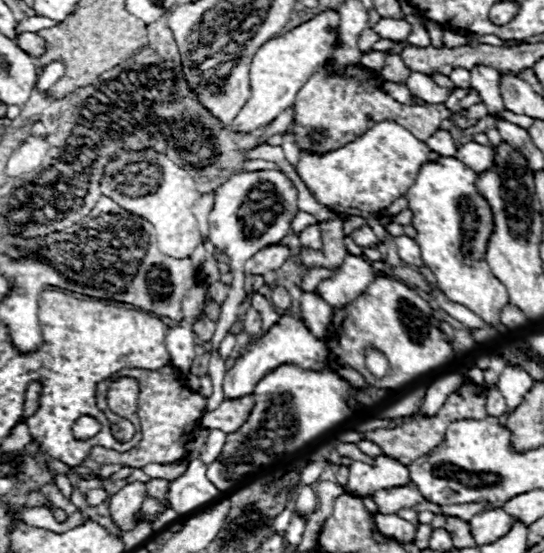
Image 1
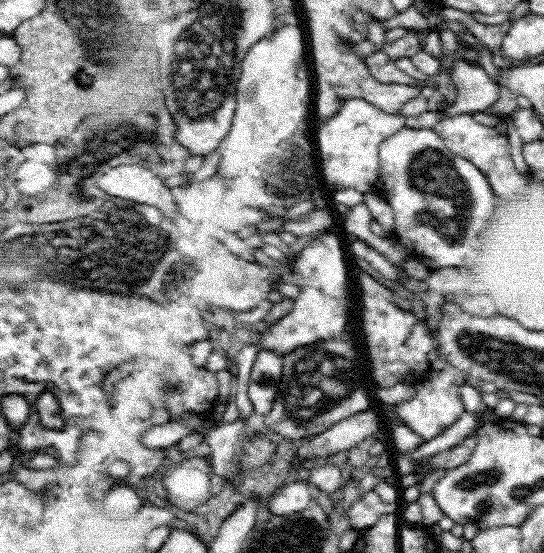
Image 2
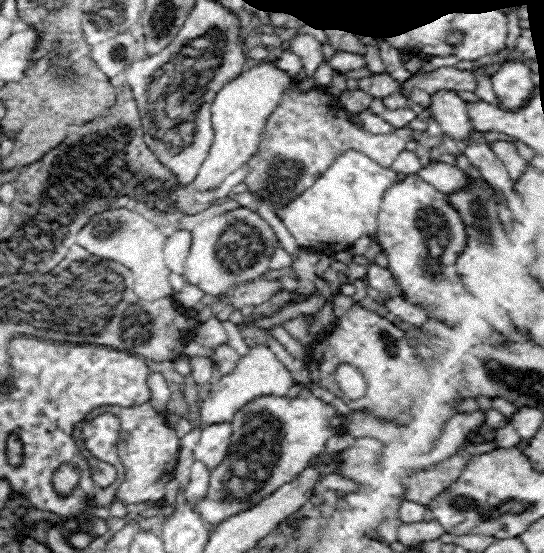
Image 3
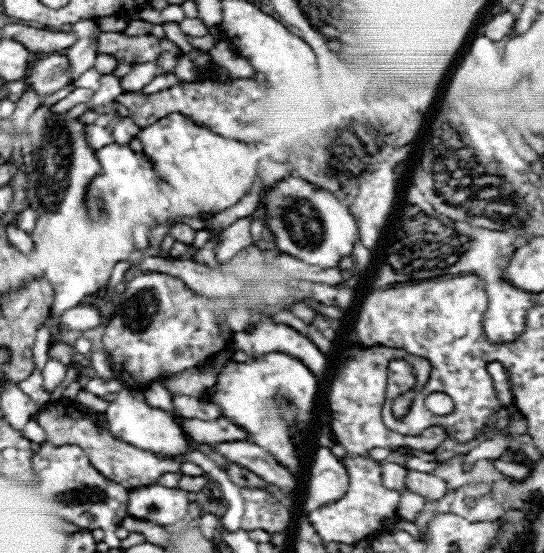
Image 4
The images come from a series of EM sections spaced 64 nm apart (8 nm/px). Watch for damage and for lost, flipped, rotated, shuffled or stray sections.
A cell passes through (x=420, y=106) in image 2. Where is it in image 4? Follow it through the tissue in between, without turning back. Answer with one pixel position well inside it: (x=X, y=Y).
(x=125, y=130)

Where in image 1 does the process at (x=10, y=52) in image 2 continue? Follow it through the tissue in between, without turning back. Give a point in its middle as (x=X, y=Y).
(x=33, y=42)

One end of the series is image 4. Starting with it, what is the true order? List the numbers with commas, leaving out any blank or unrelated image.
4, 1, 3, 2

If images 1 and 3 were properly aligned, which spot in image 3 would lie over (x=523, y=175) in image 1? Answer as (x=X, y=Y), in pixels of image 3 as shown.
(x=485, y=186)

